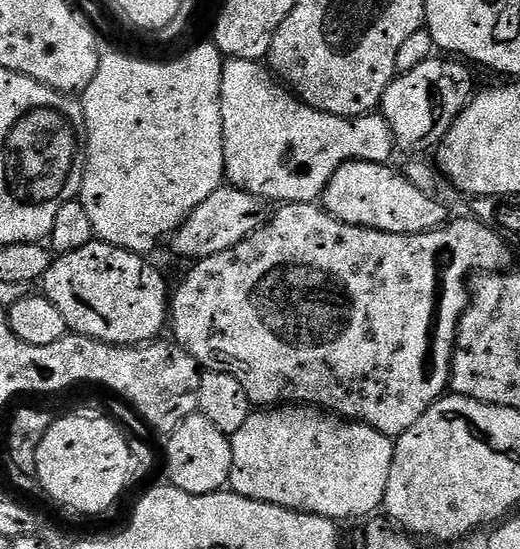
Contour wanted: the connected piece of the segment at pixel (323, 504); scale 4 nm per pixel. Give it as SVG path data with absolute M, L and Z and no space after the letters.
M278 405L272 409L254 410L247 417L243 429L231 438L233 472L229 482L232 490L243 497L274 503L292 511L306 511L308 515L322 515L334 521L364 520L385 502L394 440L365 423L354 423L332 413L322 413L312 405Z

